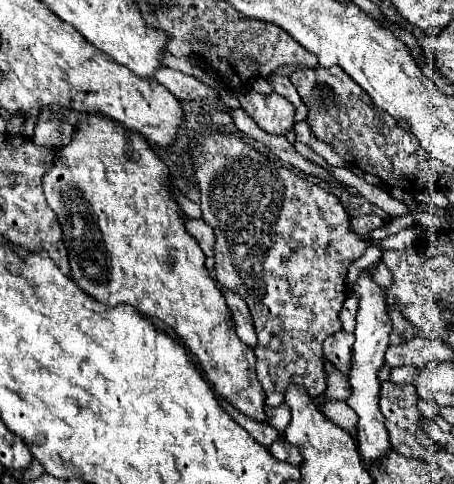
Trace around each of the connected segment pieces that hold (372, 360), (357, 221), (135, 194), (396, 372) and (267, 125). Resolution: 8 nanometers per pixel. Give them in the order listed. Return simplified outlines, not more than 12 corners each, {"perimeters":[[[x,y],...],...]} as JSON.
{"perimeters":[[[355,282],[359,312],[347,404],[365,464],[389,452],[379,370],[391,320],[381,288]],[[379,216],[351,218],[349,228],[369,238],[369,234],[381,228]],[[85,112],[43,192],[77,286],[167,322],[265,422],[169,168]],[[393,368],[389,380],[397,384],[411,384],[417,378],[417,368]],[[237,94],[267,134],[285,136],[295,108],[279,94]]]}

